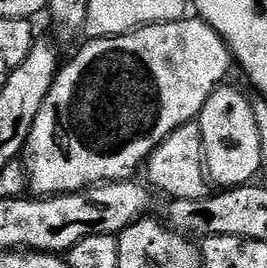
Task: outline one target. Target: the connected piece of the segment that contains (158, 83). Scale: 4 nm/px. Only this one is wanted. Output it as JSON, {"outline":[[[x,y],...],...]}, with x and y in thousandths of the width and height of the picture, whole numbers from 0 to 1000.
{"outline":[[[685,67],[648,75],[625,90],[562,90],[547,104],[513,104],[506,119],[483,119],[461,134],[408,134],[386,149],[326,146],[322,168],[217,257],[217,284],[202,295],[195,336],[180,336],[180,366],[150,396],[150,425],[135,425],[135,455],[120,455],[120,485],[97,519],[90,556],[90,608],[97,619],[97,664],[105,701],[131,735],[251,731],[262,716],[315,716],[375,687],[423,687],[472,679],[491,668],[502,638],[528,631],[637,496],[655,493],[674,470],[715,459],[757,422],[757,399],[775,381],[801,332],[820,325],[850,291],[869,257],[869,213],[861,175],[779,97],[753,67]]]}

